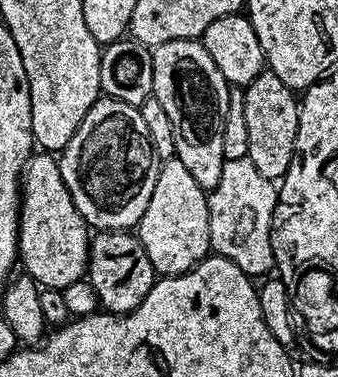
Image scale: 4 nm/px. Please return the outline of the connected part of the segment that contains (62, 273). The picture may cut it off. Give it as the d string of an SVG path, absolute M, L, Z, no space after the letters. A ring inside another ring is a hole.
M32 153L31 161L23 171L21 190L18 261L40 287L63 291L86 275L89 227L77 212L69 188L65 188L54 153Z

